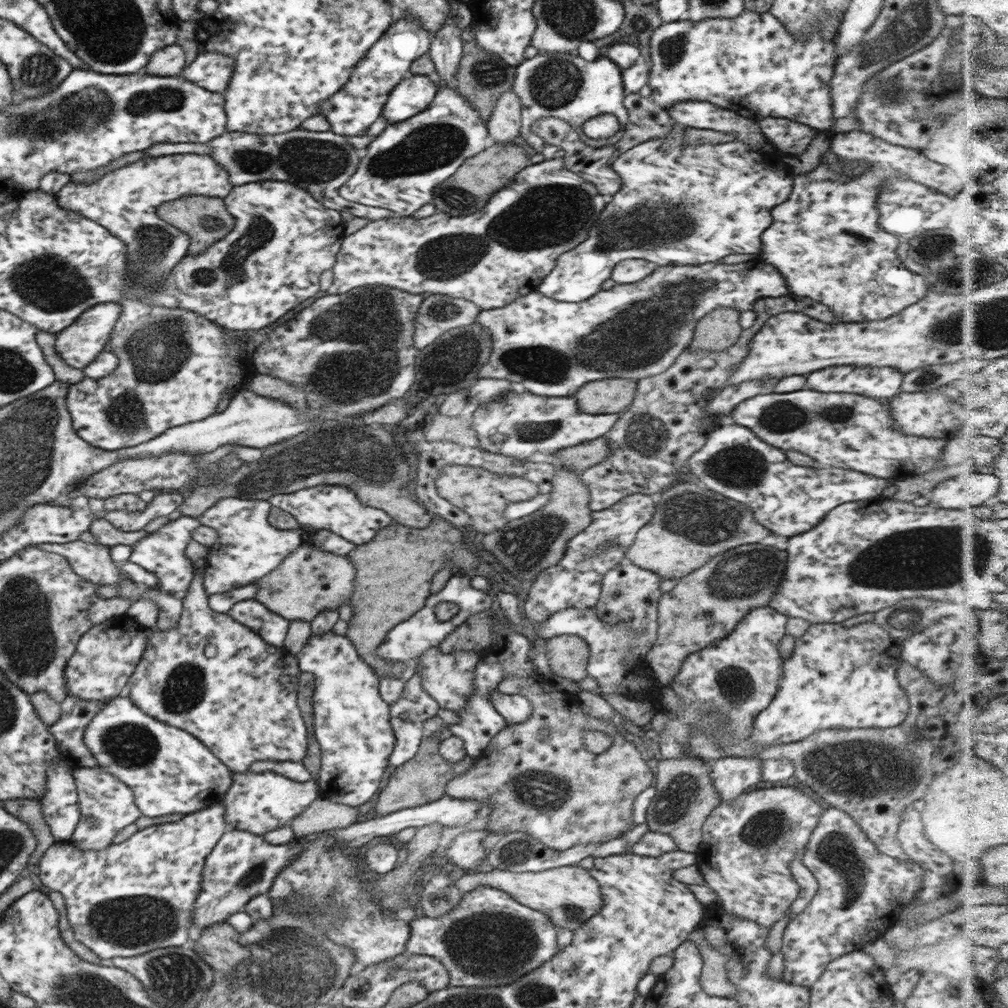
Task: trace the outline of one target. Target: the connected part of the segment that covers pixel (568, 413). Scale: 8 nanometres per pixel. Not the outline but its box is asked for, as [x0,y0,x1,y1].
[471,389,617,460]

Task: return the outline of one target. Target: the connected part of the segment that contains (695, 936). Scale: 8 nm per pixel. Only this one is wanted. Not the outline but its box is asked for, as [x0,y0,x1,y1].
[687,927,736,998]

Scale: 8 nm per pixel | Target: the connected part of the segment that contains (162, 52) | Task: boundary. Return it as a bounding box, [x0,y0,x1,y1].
[135,43,185,76]

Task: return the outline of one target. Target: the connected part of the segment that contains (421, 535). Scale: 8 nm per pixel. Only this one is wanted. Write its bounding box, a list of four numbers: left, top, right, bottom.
[344,516,451,676]

